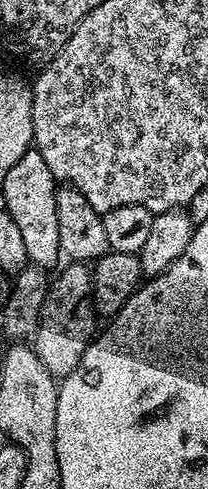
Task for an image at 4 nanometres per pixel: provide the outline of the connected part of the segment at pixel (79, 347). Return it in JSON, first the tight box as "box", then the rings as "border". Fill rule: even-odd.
{"box":[31,263,98,379],"border":[[[69,263],[58,277],[49,283],[49,290],[37,321],[37,332],[31,338],[31,346],[39,360],[54,379],[64,379],[79,367],[83,351],[92,343],[98,332],[98,314],[93,308],[93,270],[85,263]]]}

